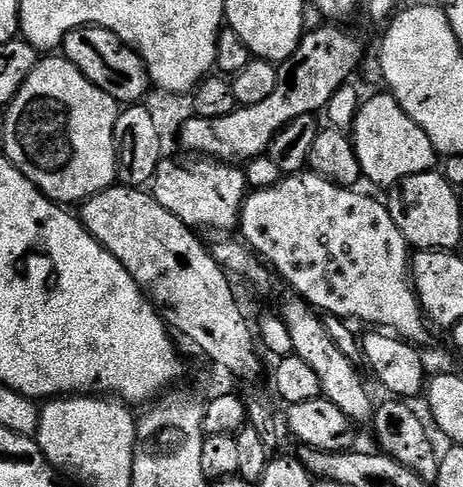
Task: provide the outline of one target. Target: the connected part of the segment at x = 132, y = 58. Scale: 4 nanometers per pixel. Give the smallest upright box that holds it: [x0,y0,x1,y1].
[60,26,151,104]

